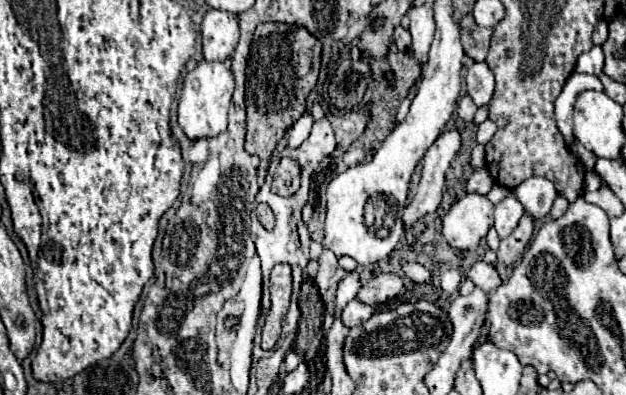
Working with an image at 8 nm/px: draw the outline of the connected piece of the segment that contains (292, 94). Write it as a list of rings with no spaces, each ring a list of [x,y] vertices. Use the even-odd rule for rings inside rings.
[[[261,23],[255,31],[247,65],[247,141],[249,155],[269,157],[287,129],[305,113],[305,99],[317,83],[321,43],[307,29],[287,23]]]

